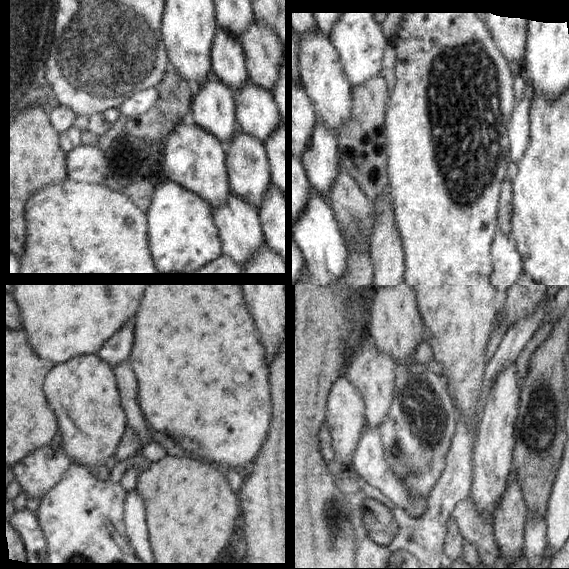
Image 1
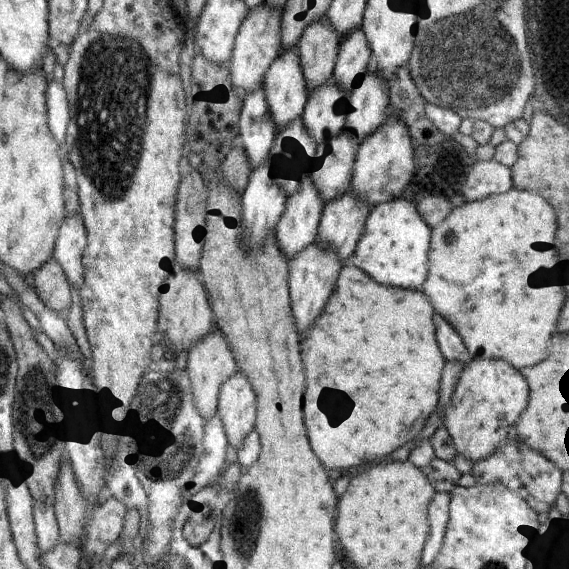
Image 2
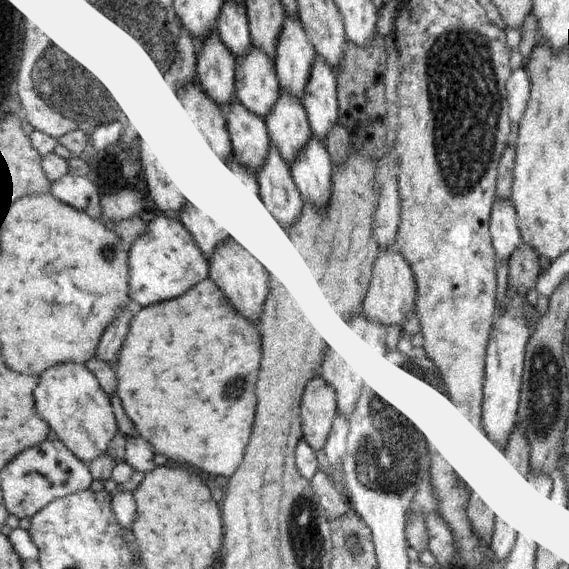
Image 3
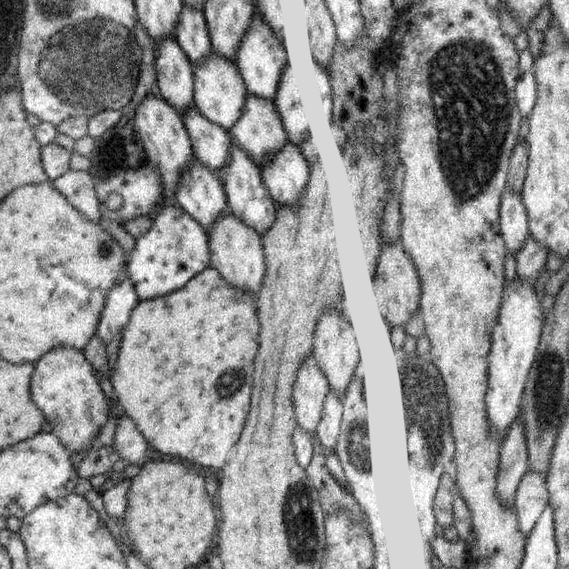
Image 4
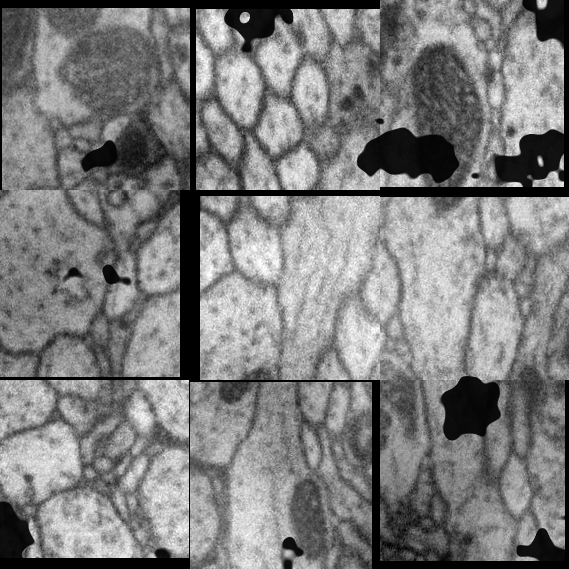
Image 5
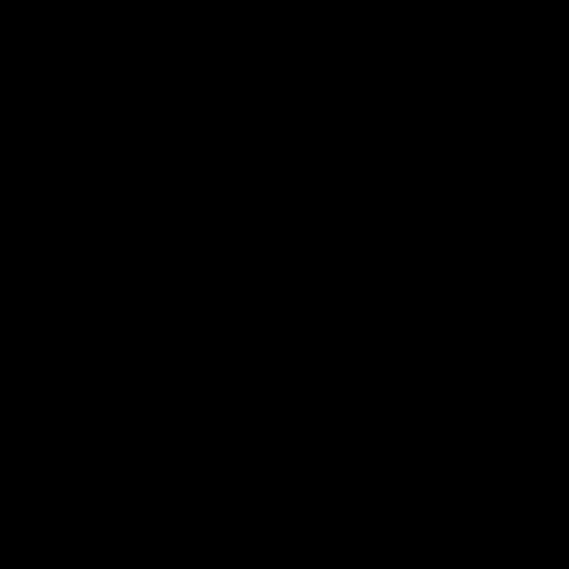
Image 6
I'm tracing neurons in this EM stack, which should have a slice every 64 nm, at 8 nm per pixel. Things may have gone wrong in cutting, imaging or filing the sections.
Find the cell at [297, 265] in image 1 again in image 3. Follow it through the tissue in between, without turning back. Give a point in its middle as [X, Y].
[280, 198]

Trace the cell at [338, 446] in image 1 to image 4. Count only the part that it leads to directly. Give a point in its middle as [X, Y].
[312, 388]

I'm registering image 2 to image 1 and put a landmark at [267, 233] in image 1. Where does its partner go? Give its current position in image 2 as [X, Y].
[311, 245]

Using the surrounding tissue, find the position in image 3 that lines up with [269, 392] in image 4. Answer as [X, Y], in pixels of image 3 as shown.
[273, 399]

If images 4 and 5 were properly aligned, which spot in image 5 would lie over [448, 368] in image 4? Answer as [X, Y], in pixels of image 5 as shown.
[430, 378]

